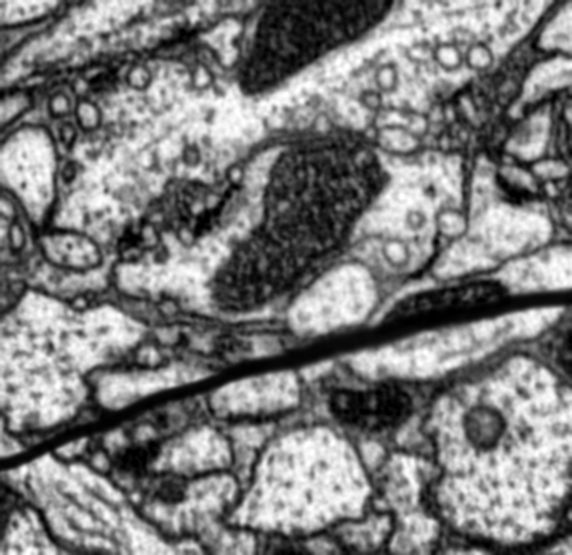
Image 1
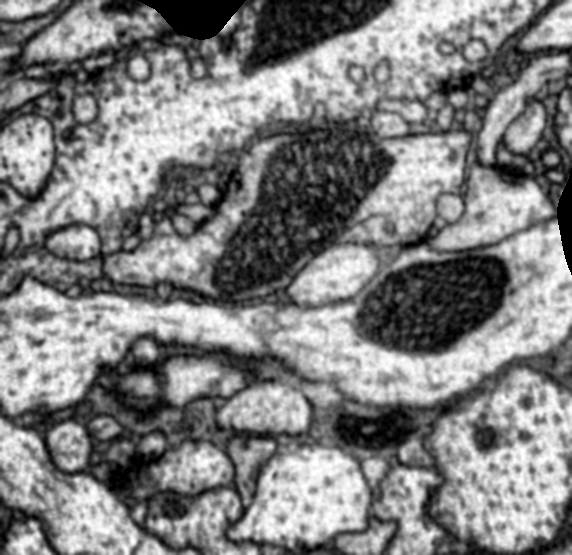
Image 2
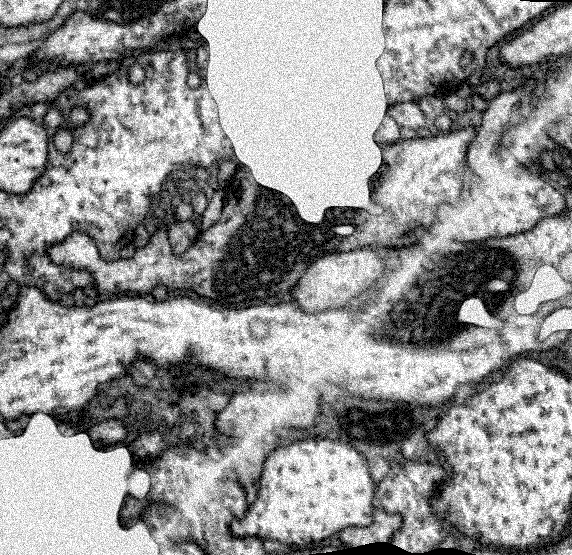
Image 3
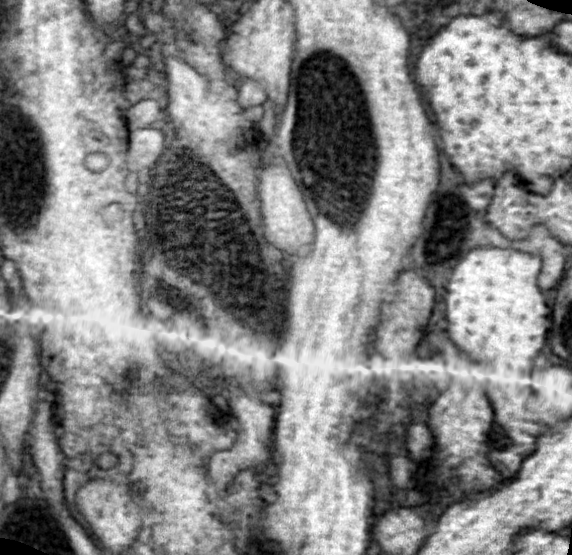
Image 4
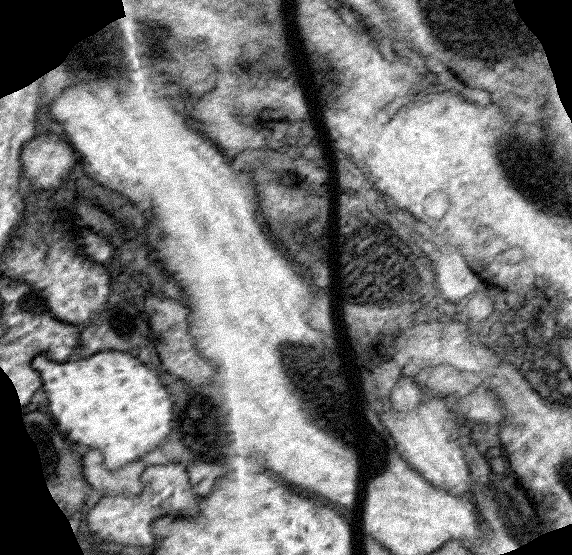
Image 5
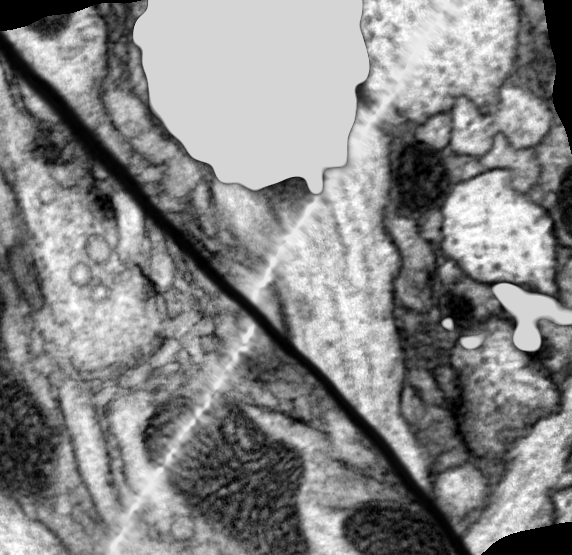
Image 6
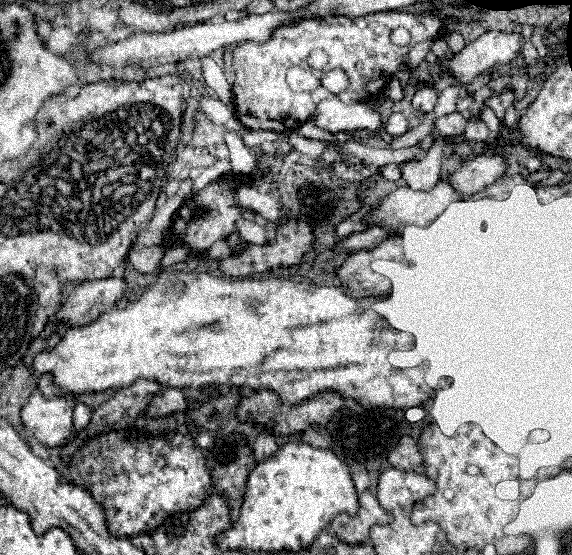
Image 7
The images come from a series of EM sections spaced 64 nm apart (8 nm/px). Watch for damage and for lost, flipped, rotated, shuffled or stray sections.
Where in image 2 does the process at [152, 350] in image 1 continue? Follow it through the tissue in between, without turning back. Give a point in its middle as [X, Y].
[147, 351]

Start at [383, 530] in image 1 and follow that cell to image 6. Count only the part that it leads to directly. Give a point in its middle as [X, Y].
[525, 169]

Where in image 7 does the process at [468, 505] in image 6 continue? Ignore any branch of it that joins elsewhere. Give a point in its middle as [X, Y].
[52, 422]

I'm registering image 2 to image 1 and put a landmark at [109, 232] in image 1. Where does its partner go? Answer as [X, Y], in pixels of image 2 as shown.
[106, 220]

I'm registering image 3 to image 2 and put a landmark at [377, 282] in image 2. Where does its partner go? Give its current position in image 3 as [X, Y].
[374, 290]

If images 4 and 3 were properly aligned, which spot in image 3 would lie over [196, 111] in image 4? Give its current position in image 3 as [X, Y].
[424, 167]

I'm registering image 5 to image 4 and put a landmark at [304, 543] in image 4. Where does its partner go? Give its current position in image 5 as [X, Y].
[116, 92]

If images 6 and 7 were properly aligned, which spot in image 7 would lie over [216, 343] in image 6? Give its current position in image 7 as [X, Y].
[230, 186]

